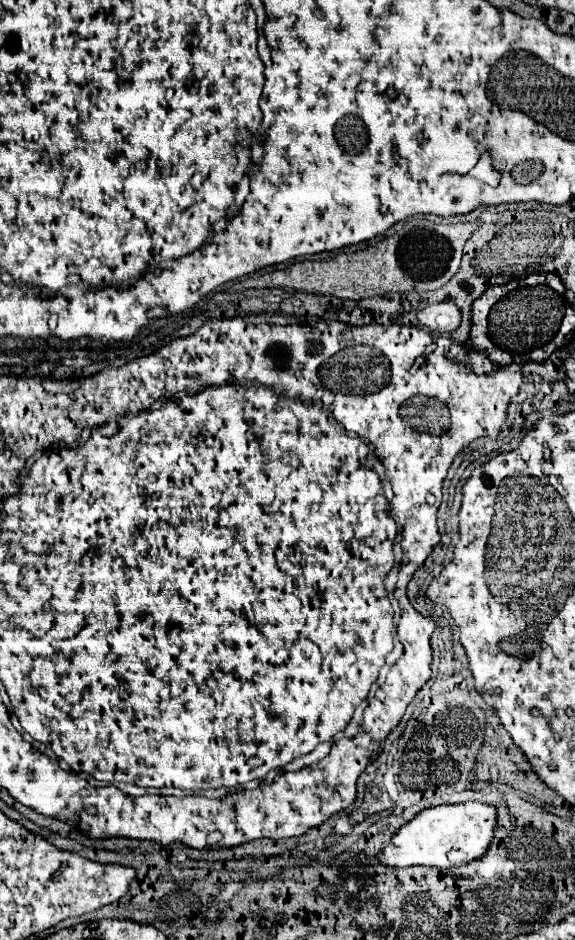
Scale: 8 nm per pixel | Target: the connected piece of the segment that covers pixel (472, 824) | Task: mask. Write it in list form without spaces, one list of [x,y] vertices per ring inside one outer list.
[[[463,802],[447,804],[419,812],[409,824],[393,836],[391,844],[379,854],[379,860],[385,866],[407,868],[407,866],[435,866],[435,868],[453,868],[473,862],[485,856],[497,826],[497,810],[491,804],[483,802]]]

